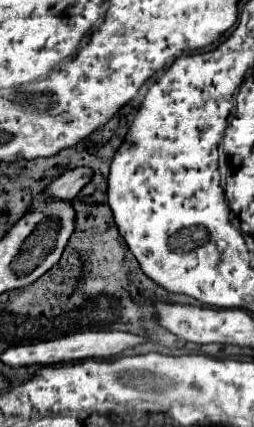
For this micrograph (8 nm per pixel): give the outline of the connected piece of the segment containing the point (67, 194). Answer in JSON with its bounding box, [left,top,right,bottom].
[45,168,93,200]

